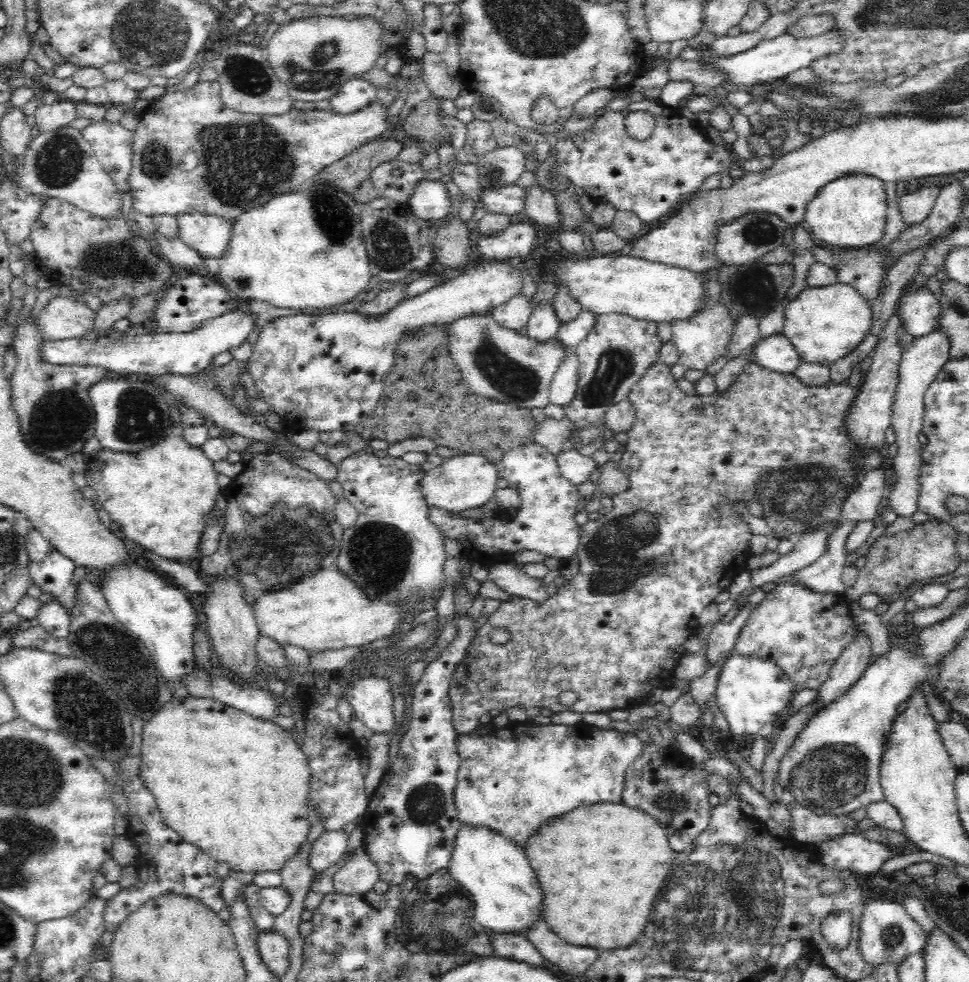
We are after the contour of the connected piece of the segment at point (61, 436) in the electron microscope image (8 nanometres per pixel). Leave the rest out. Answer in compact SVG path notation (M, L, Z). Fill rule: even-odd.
M27 318L24 320L18 320L17 327L15 329L15 335L13 336L13 348L16 352L16 358L18 362L16 363L16 368L14 368L14 372L10 376L10 384L11 384L11 394L10 394L10 403L12 403L12 411L16 413L16 420L20 423L20 435L22 435L22 439L24 439L24 443L28 445L36 453L37 455L42 455L45 459L48 459L48 462L52 463L61 463L67 456L74 454L76 451L79 453L82 450L82 446L84 446L84 442L86 442L91 436L95 435L95 412L93 406L91 405L91 395L90 388L92 385L95 385L97 382L102 382L104 379L110 379L116 377L111 372L110 368L104 368L103 366L91 366L91 364L82 365L50 365L48 363L42 363L40 361L40 356L38 356L37 349L40 346L40 340L42 340L42 336L39 334L39 330L36 327L36 322L31 320L31 318Z

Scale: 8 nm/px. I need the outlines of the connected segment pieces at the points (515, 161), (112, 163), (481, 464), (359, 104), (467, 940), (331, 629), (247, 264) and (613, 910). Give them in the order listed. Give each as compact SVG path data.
M514 146L494 148L491 152L482 155L476 162L478 167L478 185L481 190L502 188L503 186L520 183L526 156Z
M105 119L90 123L81 132L116 185L118 197L122 196L122 192L131 190L129 174L133 165L134 132L122 127L120 123L110 123Z
M459 453L444 458L441 465L425 472L422 492L429 507L436 507L449 513L460 513L477 506L484 506L494 498L497 490L498 470L484 455Z
M357 76L338 87L337 94L328 101L334 113L346 115L368 107L376 99L376 95L377 89Z
M440 869L417 884L418 888L408 892L398 908L395 933L400 943L412 953L464 956L472 952L480 957L492 957L492 945L488 943L490 931L475 921L472 897L452 878L449 869Z
M333 565L314 572L292 587L261 594L252 607L258 629L264 636L278 640L283 647L289 644L306 651L322 652L360 647L378 638L390 637L406 620L435 609L444 590L438 585L432 593L421 589L408 596L398 596L394 601L383 600L371 596L362 585Z
M311 180L304 187L297 188L295 191L287 192L283 195L274 196L267 204L244 212L239 219L234 220L233 229L230 235L228 248L223 252L223 258L219 260L219 272L214 276L222 285L230 290L232 295L238 295L243 299L260 300L260 302L269 302L272 306L278 308L314 308L315 311L338 304L350 302L356 294L367 288L373 274L369 271L369 258L365 244L363 243L363 227L361 220L361 206L355 204L354 199L330 185L324 183L312 183Z
M622 802L580 805L568 816L540 828L523 851L544 888L543 920L551 931L570 944L589 946L599 952L628 948L639 938L672 858L664 828L648 813Z

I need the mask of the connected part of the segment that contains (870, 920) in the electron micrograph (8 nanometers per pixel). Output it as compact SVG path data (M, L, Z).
M868 897L863 908L859 924L859 951L862 958L878 966L884 962L900 964L906 956L924 950L928 938L927 932L905 909L903 903L896 903L888 897Z

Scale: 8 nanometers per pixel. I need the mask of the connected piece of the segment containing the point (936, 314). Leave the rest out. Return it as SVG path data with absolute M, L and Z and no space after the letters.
M929 291L908 293L899 308L902 308L903 325L908 334L923 337L938 330L942 316L938 296Z

